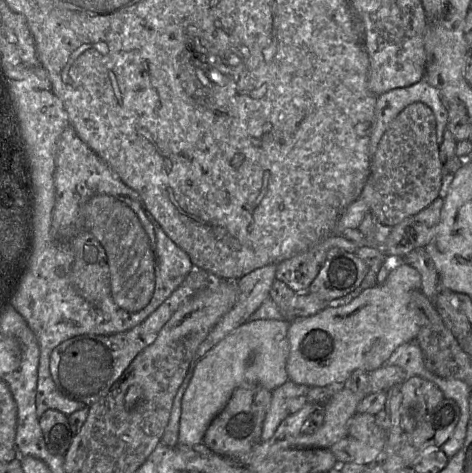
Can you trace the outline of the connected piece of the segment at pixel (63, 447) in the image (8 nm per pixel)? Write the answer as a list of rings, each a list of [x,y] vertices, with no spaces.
[[[47,409],[38,417],[48,450],[54,455],[64,455],[72,439],[67,416],[55,409]]]

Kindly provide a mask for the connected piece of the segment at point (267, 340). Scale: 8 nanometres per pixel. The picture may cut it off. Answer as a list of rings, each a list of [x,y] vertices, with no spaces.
[[[286,320],[247,321],[227,334],[204,355],[195,366],[181,398],[178,445],[201,443],[209,424],[226,407],[238,387],[260,385],[273,392],[289,379],[286,370],[289,326],[290,323]]]

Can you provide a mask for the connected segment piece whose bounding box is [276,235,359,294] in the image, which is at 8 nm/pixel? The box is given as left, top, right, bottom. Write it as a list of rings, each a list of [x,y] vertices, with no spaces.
[[[330,235],[312,248],[277,264],[276,279],[288,285],[296,294],[307,293],[309,287],[330,249],[338,247],[346,252],[355,253],[359,246],[343,235]]]

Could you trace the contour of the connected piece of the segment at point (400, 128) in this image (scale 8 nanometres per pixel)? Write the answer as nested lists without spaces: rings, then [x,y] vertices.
[[[414,102],[403,109],[382,136],[372,157],[370,173],[360,197],[369,205],[370,212],[380,224],[392,227],[426,208],[439,197],[442,175],[436,118],[426,104]]]

